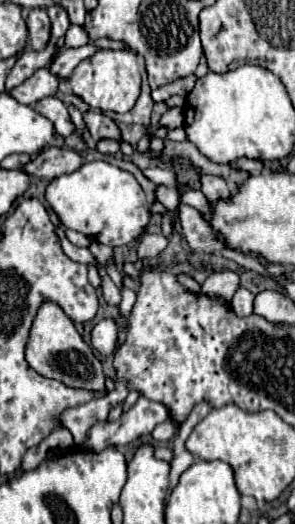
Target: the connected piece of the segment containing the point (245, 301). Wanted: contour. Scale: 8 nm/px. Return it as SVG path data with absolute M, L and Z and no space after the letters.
M238 287L238 293L234 295L230 307L232 311L238 315L238 317L248 317L252 313L252 305L254 305L254 295L244 289L244 287Z

